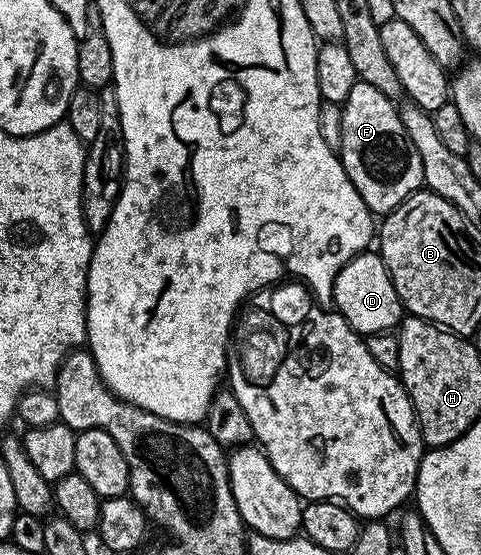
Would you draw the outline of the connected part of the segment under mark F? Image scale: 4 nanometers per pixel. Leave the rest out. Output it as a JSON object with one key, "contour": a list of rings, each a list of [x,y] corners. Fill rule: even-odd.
{"contour":[[[358,80],[341,106],[341,114],[339,157],[343,168],[365,207],[377,216],[389,214],[400,202],[422,189],[425,180],[419,152],[415,152],[415,144],[411,144],[403,128],[398,107],[379,88],[371,88],[371,84]]]}

